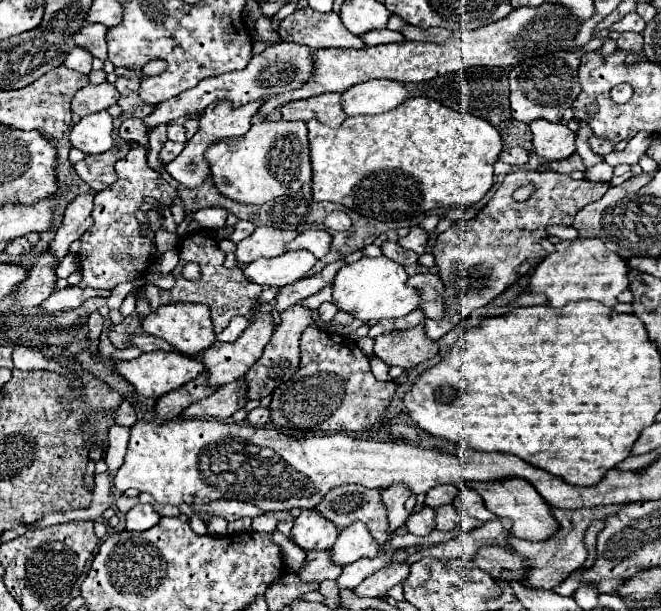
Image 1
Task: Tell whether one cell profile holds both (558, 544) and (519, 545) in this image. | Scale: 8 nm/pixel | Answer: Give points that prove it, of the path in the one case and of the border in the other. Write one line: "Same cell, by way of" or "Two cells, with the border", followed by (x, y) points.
Same cell, by way of (538, 546)

